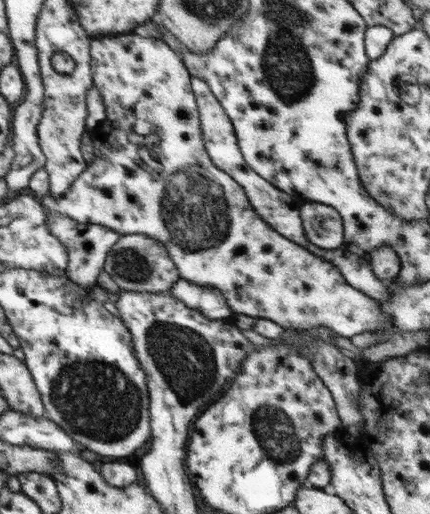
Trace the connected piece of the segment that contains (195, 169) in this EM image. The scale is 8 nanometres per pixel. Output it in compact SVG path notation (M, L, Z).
M134 31L131 34L112 34L95 37L92 44L92 53L94 54L96 87L101 90L108 107L108 118L103 120L101 126L98 126L103 139L99 141L99 143L103 145L101 151L103 151L104 157L96 157L93 164L87 169L87 172L83 173L83 176L74 184L71 191L63 197L63 200L55 200L53 195L41 199L46 208L59 211L68 217L75 218L77 221L86 224L106 225L108 228L114 229L125 236L145 234L155 238L155 241L167 244L167 250L170 251L171 258L174 259L181 278L198 287L217 289L217 291L227 299L233 315L241 314L267 318L273 320L277 325L284 327L285 330L308 330L325 326L334 330L335 333L348 338L365 331L375 332L377 329L393 327L393 316L387 314L387 312L383 312L382 306L372 297L348 285L346 280L341 276L341 273L339 273L339 269L337 269L333 263L329 263L329 261L313 255L313 253L297 245L294 241L289 241L289 239L283 237L283 235L279 235L279 233L273 231L271 226L265 223L265 221L261 221L259 215L257 215L257 213L251 209L251 205L247 203L247 197L245 197L245 191L241 189L241 185L237 185L225 171L218 169L212 163L207 151L205 151L204 142L202 141L203 133L201 131L199 111L193 89L191 89L192 75L179 54L175 53L168 45L165 45L161 39L145 36L138 31Z

